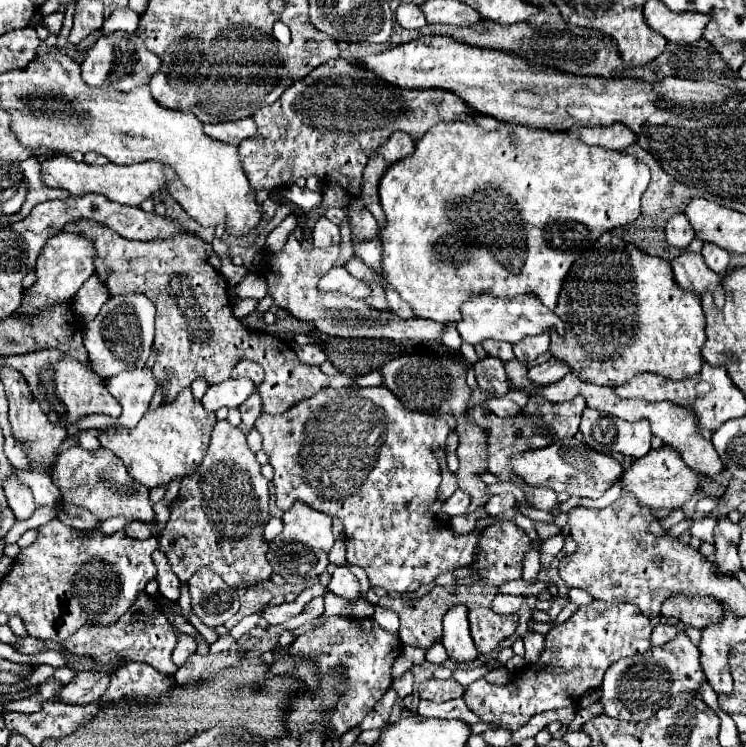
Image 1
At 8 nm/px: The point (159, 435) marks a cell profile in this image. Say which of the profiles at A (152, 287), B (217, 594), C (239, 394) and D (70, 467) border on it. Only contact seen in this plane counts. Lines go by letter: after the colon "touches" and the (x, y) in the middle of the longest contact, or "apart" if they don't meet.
A: touches (176, 394)
B: apart
C: touches (206, 408)
D: touches (125, 467)

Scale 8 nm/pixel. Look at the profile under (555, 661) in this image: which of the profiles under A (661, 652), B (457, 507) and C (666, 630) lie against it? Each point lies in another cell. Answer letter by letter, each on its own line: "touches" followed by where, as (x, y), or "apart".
A: touches (621, 659)
B: apart
C: touches (649, 637)

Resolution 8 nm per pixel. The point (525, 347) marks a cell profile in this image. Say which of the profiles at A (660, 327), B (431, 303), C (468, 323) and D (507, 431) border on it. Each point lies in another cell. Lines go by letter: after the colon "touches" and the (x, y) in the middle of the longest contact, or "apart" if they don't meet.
A: touches (549, 340)
B: apart
C: touches (530, 335)
D: apart

